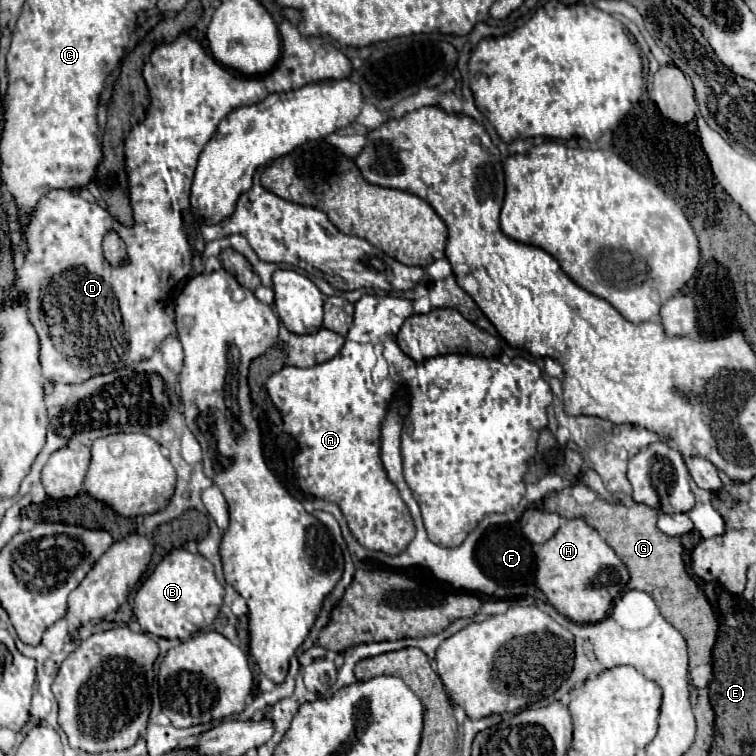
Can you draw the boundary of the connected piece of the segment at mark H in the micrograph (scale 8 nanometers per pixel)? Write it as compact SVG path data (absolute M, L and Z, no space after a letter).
M582 518L566 520L538 552L538 588L560 614L578 624L604 620L608 616L612 600L624 590L628 580L630 576L626 564Z

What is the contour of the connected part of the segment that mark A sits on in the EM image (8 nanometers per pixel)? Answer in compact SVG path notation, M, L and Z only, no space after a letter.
M376 294L362 296L356 302L354 322L346 334L346 342L338 356L310 368L284 366L280 372L272 374L266 382L268 396L282 414L284 430L292 434L292 438L298 442L300 448L300 452L296 452L294 456L294 470L300 488L308 495L336 502L344 518L348 520L352 536L364 548L374 552L388 552L390 556L404 552L404 548L410 544L414 536L414 526L412 518L408 516L406 504L400 500L400 494L396 492L396 484L388 480L388 474L384 472L380 460L380 428L388 404L394 396L394 386L374 386L372 369L375 362L373 357L368 357L367 349L368 343L384 344L394 340L404 320L414 314L412 304L414 304L412 300L396 296L376 296Z

